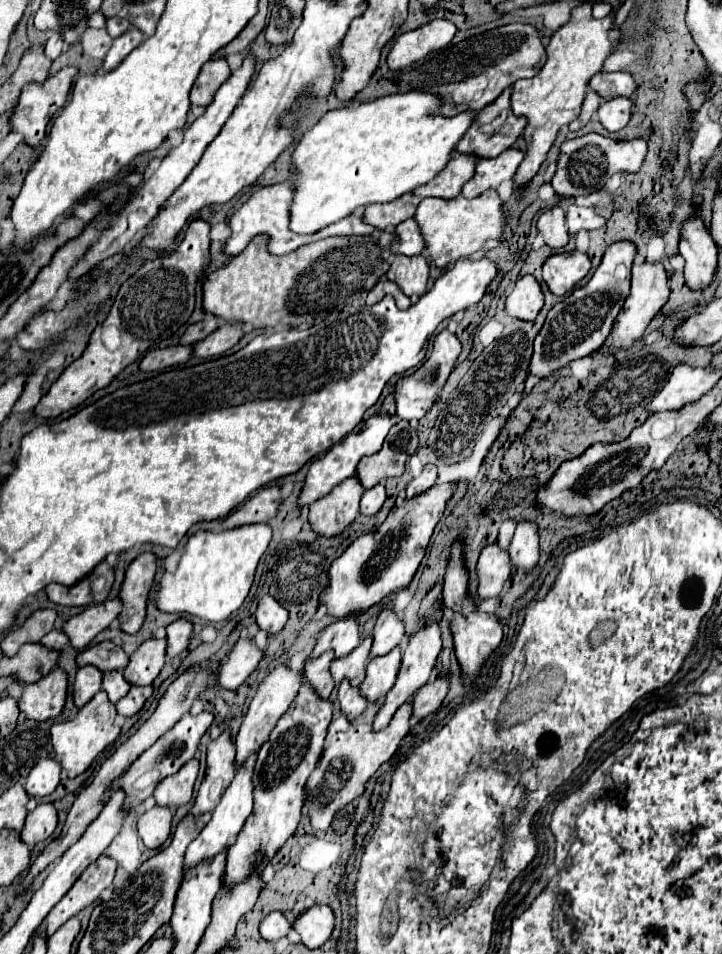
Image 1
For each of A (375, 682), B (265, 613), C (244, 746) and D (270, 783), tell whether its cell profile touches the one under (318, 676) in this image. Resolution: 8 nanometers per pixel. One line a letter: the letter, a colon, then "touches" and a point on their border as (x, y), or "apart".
A: apart
B: apart
C: touches (301, 677)
D: touches (315, 692)

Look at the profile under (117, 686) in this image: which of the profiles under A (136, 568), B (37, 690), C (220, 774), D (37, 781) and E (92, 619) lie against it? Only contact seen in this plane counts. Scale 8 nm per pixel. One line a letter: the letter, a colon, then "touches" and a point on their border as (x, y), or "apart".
A: apart
B: apart
C: apart
D: apart
E: apart

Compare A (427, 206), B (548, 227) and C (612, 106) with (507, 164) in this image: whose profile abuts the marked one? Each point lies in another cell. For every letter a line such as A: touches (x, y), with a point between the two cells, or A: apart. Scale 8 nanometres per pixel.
A: touches (477, 195)
B: apart
C: apart

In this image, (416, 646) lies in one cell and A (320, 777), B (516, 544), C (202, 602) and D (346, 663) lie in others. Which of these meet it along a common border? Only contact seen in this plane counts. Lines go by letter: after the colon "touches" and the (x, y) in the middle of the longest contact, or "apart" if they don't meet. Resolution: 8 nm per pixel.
A: touches (390, 720)
B: apart
C: apart
D: apart

